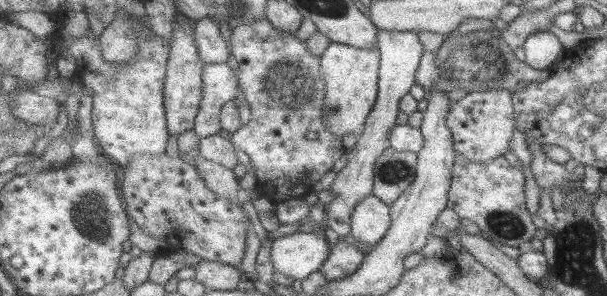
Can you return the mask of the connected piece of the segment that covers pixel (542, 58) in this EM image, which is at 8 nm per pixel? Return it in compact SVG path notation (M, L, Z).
M550 31L532 33L523 44L527 65L536 70L549 70L558 57L567 52Z

